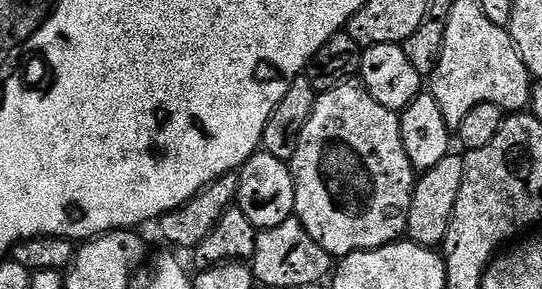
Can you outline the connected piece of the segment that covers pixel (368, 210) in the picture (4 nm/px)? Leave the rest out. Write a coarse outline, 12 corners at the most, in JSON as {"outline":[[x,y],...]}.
{"outline":[[358,82],[316,94],[294,218],[333,257],[406,236],[417,172]]}

